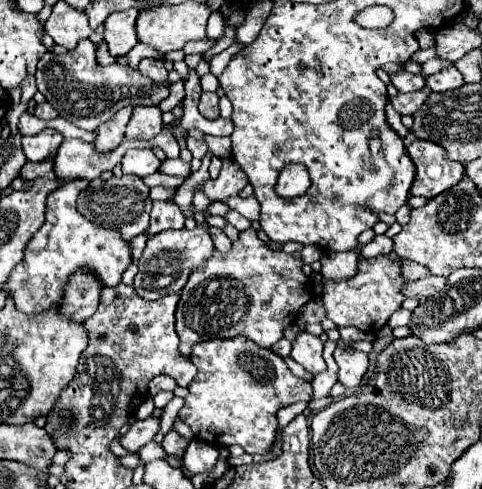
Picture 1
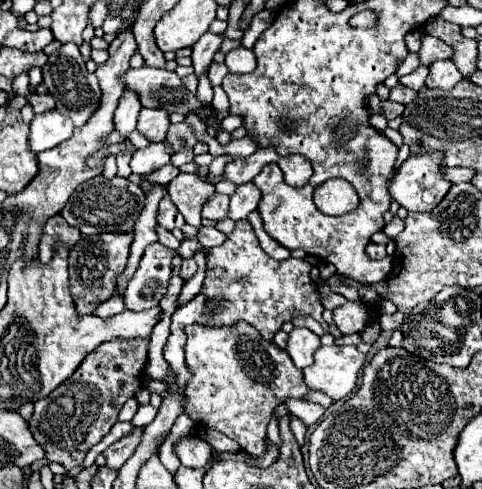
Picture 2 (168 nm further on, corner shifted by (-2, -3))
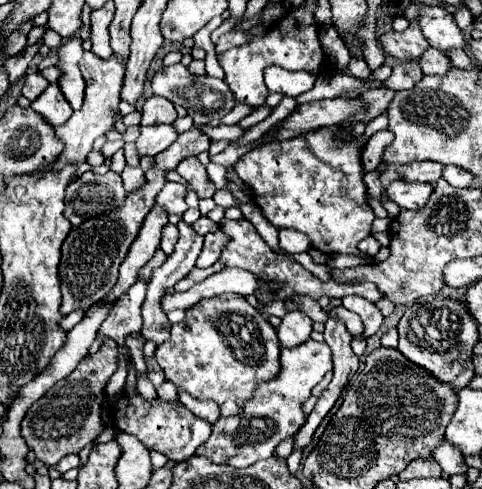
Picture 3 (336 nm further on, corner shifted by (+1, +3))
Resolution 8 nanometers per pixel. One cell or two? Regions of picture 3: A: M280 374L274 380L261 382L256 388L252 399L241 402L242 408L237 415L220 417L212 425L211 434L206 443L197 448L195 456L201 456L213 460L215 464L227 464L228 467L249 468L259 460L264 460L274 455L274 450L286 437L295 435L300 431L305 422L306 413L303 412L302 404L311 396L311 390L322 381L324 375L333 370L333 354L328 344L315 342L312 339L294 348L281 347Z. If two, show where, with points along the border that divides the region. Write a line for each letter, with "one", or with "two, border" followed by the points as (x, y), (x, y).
A: one

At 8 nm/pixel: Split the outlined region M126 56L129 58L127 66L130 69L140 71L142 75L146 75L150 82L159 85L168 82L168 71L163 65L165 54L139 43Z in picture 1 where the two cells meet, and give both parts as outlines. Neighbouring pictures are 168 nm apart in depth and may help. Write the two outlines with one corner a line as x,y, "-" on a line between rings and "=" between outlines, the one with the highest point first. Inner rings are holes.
143,43
135,45
126,56
129,58
127,66
134,70
137,70
137,66
141,59
165,59
165,54
159,53
156,49
=
141,59
137,66
137,70
146,75
150,82
163,85
168,82
168,71
164,67
163,59

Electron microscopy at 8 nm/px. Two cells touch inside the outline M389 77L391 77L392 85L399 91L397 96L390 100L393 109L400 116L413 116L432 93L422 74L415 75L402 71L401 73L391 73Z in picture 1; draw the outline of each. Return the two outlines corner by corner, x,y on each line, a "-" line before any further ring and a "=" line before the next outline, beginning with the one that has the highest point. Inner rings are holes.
407,71
391,73
389,77
391,77
391,83
397,88
399,93
419,91
426,84
426,78
424,75
415,75
413,73
408,73
=
427,84
421,90
410,93
398,93
397,96
390,98
395,112
400,116
413,116
425,100
429,97
431,89

